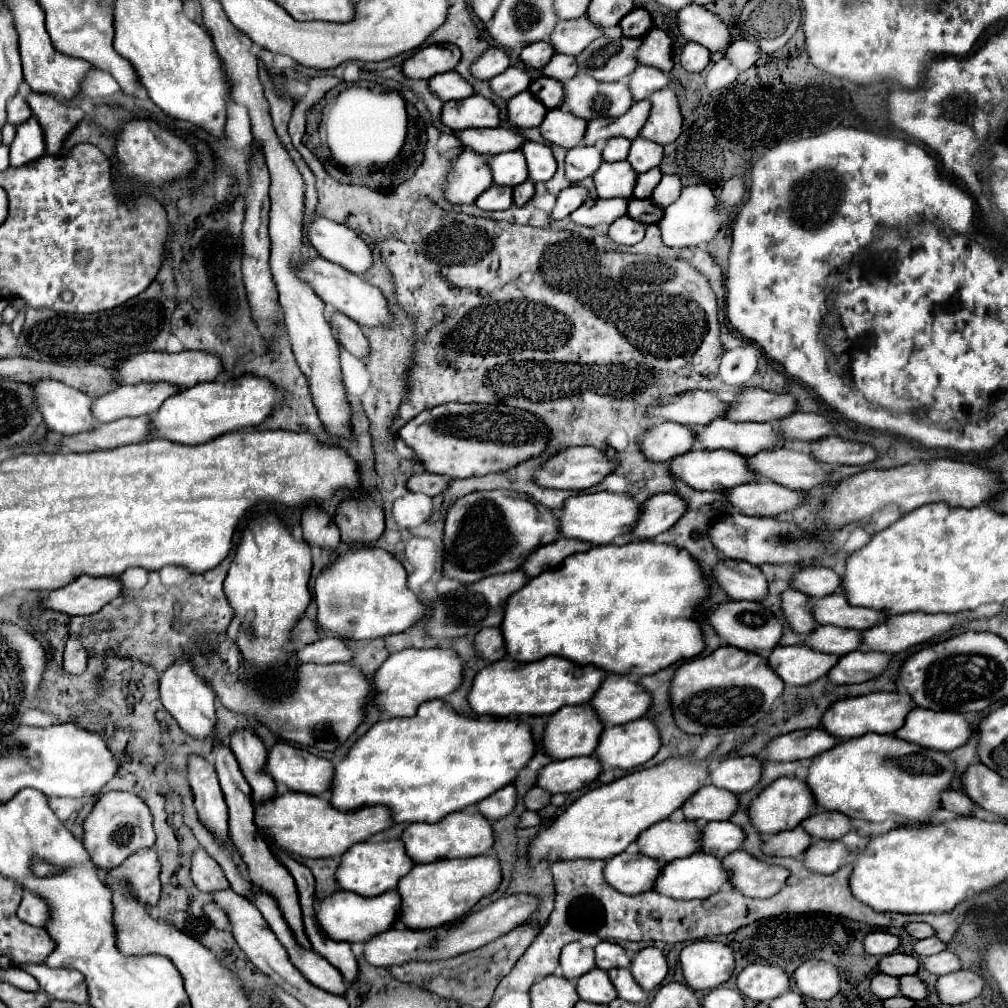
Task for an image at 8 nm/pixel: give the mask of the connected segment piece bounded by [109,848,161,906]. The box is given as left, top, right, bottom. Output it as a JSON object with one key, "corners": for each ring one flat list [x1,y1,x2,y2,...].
{"corners":[[153,848,135,852,129,856,121,866,113,868,109,876,113,880,127,880,131,896,135,896,143,904,157,904,159,902,159,892,161,892,161,882,159,882,159,860]]}

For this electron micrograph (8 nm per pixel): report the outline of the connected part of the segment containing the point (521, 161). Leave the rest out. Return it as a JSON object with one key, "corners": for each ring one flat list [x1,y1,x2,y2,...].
{"corners":[[519,150,513,152,501,152,497,156,489,156,489,168,493,176,493,184,499,186,515,186,527,180,527,168,525,158]]}

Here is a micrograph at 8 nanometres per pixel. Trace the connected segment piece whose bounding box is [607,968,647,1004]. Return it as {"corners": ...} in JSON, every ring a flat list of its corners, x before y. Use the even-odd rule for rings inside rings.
{"corners":[[613,968,607,974,609,974,619,998,633,1002,633,1004,641,1004,647,1000,647,992,633,980,629,968]]}

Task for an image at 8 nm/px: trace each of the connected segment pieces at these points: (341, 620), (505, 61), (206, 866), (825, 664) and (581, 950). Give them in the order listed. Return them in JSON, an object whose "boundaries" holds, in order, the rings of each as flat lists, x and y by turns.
{"boundaries":[[[349,548,321,570,315,580,317,622,341,638,375,640,399,634,423,618,423,602,407,588,403,564,383,548]],[[487,48,473,64,471,74,477,80,491,80,493,76,505,72,509,68,509,56,501,48]],[[197,848,191,856,191,878,201,892,229,888,229,882,221,876,221,866,203,848]],[[777,646,769,654,771,670,789,686,805,686,827,674,839,656,813,652,809,646]],[[579,942,567,944,561,950,561,970,563,978,567,980,577,980,585,972,595,968,595,952,593,948,585,948]]]}

